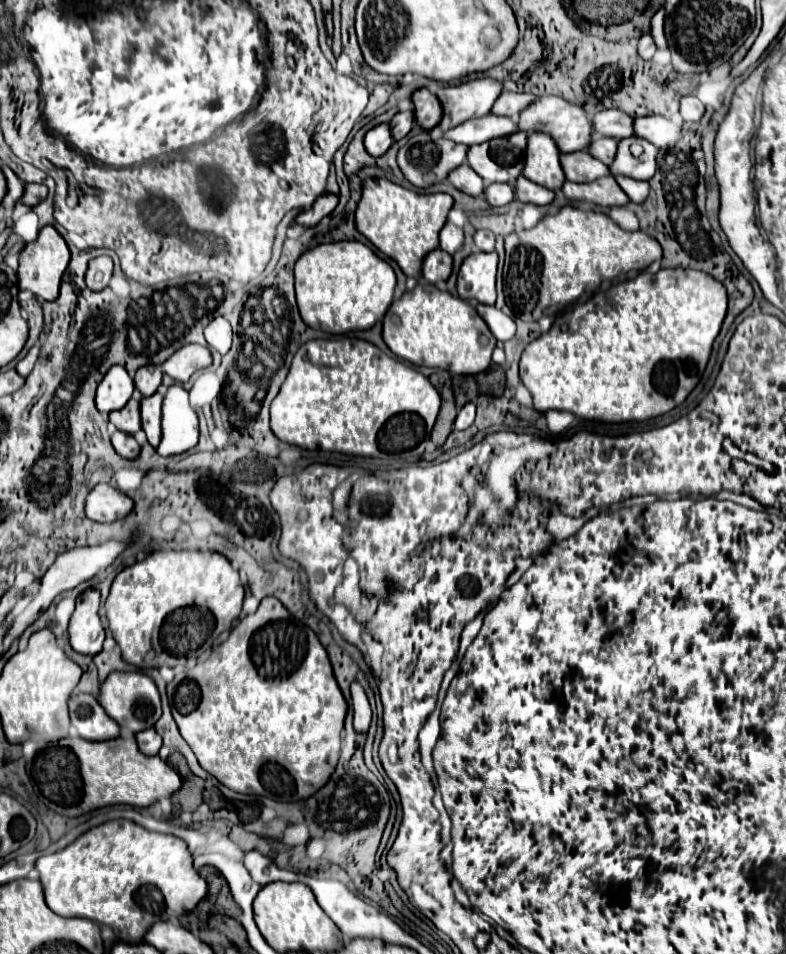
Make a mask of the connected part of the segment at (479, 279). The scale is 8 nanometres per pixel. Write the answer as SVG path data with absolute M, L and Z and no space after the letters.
M494 251L468 255L458 273L458 295L466 301L476 299L484 305L494 305L496 265L498 265L498 255Z

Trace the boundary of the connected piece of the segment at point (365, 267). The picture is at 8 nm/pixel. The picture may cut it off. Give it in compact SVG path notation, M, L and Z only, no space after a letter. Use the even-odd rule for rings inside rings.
M358 241L324 243L306 251L296 261L294 275L296 301L304 323L334 335L370 329L388 311L396 287L394 269Z

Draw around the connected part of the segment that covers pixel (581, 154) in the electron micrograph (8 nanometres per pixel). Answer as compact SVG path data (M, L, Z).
M578 151L578 153L562 153L562 169L566 173L568 181L574 183L590 183L598 177L610 175L610 169L590 155L590 151Z

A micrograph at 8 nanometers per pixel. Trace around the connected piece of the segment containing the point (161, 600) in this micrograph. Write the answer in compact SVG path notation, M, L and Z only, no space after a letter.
M156 551L156 553L150 553L144 561L134 563L116 575L110 595L104 603L104 609L110 623L110 631L118 647L122 649L124 661L140 669L148 669L148 667L162 667L162 665L172 667L172 655L164 651L160 643L160 627L168 613L180 609L182 605L206 607L214 617L214 641L216 641L218 635L230 629L230 623L240 615L242 601L244 601L244 587L242 587L240 575L238 571L232 569L230 561L224 555L212 553L212 551Z

